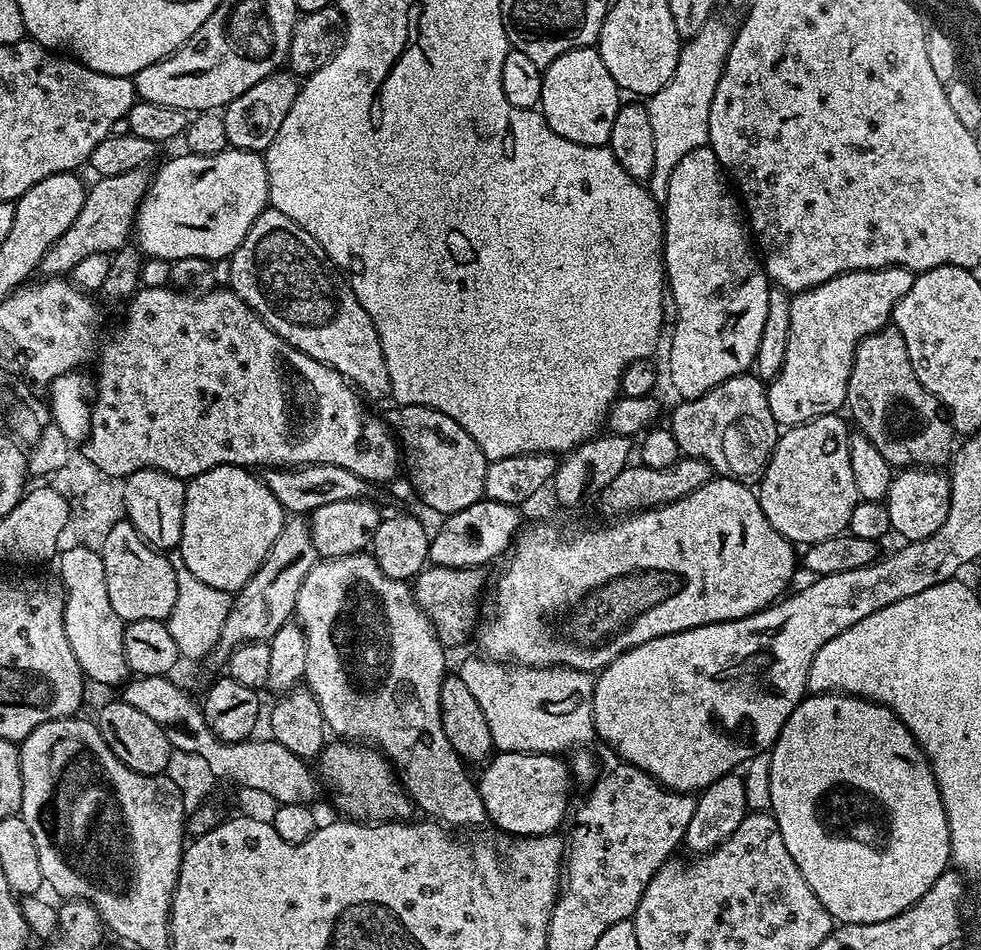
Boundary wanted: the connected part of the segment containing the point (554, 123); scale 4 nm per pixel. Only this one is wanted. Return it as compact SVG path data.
M595 47L571 48L566 54L554 58L554 62L543 69L543 74L538 108L544 113L544 121L550 126L550 130L554 130L554 134L562 134L562 138L570 138L570 142L586 146L607 145L610 126L614 126L614 118L622 103L622 90L616 85L614 78L610 78L610 70L606 70L606 62L602 62L599 51Z

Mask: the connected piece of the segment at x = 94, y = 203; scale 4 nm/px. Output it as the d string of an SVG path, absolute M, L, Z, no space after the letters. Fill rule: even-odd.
M148 168L129 170L126 174L101 176L95 181L97 184L84 193L82 210L74 222L70 222L70 230L50 246L50 250L42 258L39 271L48 278L60 278L70 274L82 258L90 258L90 254L113 253L129 243L134 232L136 212L144 195L148 192L150 172Z

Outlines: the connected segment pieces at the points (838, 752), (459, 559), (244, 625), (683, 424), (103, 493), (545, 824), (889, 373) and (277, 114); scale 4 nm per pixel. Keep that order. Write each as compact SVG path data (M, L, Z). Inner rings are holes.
M837 691L805 695L800 705L786 718L776 743L770 749L770 802L771 813L776 817L778 830L782 834L782 842L786 842L786 850L790 858L802 870L802 878L814 890L818 902L831 914L833 921L840 924L869 924L870 922L886 922L908 908L913 908L938 882L938 878L949 871L952 858L950 846L950 830L946 810L942 806L940 791L932 773L932 765L920 749L913 729L907 728L885 704L877 704L874 700L866 700L860 696L850 696Z
M481 498L466 510L449 512L443 517L437 532L431 533L428 542L428 564L438 568L479 568L484 564L496 560L509 551L510 545L515 541L521 531L521 509L515 504L494 502Z
M304 518L285 519L278 538L274 538L274 546L266 554L266 558L258 566L258 570L240 591L232 598L232 609L226 616L226 626L222 626L220 641L216 643L214 656L220 662L227 661L228 656L239 644L269 641L282 626L293 619L298 590L302 590L302 582L306 574L318 563L318 553L312 541L312 530L309 521Z
M755 374L726 378L706 394L679 403L672 412L670 431L681 453L705 460L717 477L755 485L764 475L781 434L774 414L770 414L765 381Z
M76 458L50 476L50 486L68 499L68 521L58 538L58 549L95 548L106 542L106 535L124 515L124 485L119 477L98 470L88 460Z
M496 752L483 765L484 773L478 776L478 787L484 815L489 821L493 820L501 829L501 833L513 838L518 836L542 836L553 831L552 828L560 820L564 812L564 803L568 800L568 780L570 772L564 764L552 754L543 752Z
M895 326L878 329L856 348L846 408L852 411L851 423L874 444L893 469L936 470L947 465L953 455L952 422L938 398L918 382L914 366L910 366L910 354L906 354L906 338L902 338Z
M281 70L273 76L262 78L262 82L250 86L246 94L234 98L234 102L222 109L229 145L241 148L243 152L267 152L270 142L274 142L274 134L278 134L282 127L286 114L290 114L290 106L294 106L294 98L298 98L300 85L301 81L293 72Z

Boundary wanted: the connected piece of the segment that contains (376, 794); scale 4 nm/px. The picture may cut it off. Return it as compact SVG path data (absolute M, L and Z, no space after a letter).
M336 738L325 743L323 752L318 757L318 772L321 777L328 779L328 784L336 793L332 800L336 803L336 808L340 812L345 812L345 817L351 818L356 822L396 822L401 818L408 818L414 812L414 805L408 798L404 786L400 782L400 777L388 757L375 746L369 746L363 742L345 742L343 739Z

